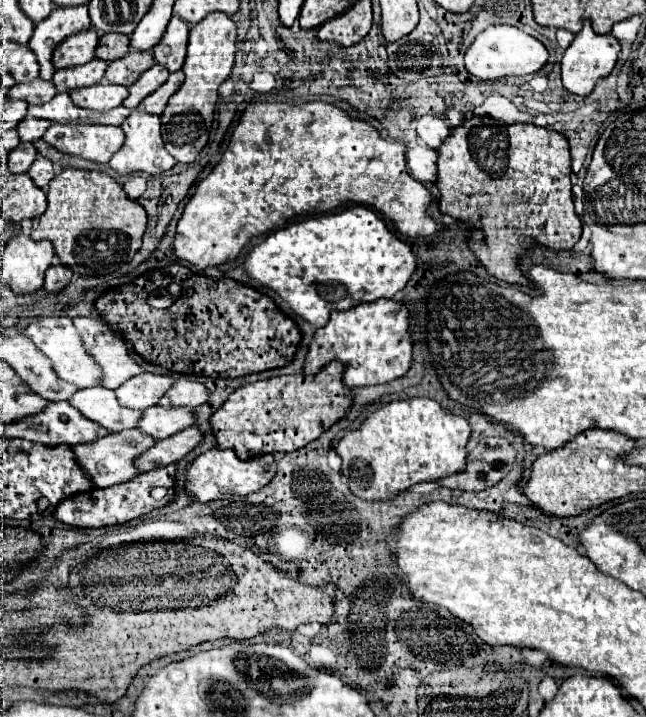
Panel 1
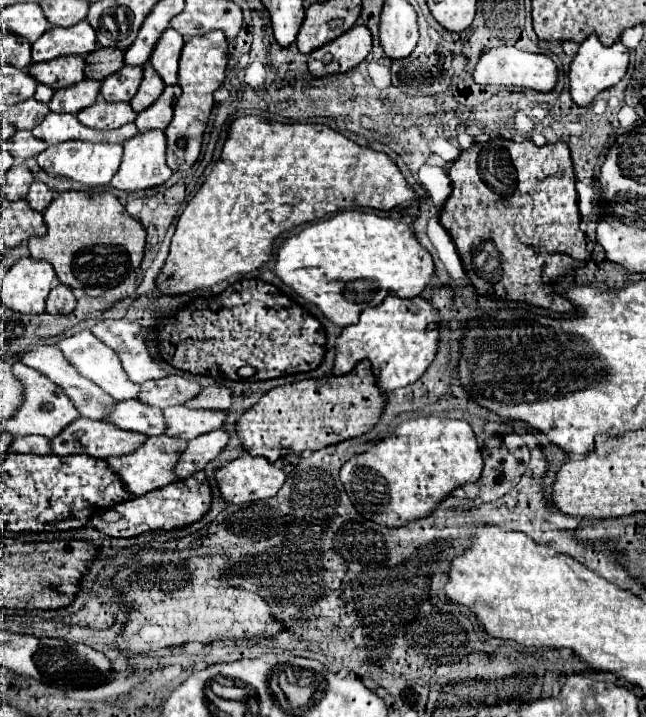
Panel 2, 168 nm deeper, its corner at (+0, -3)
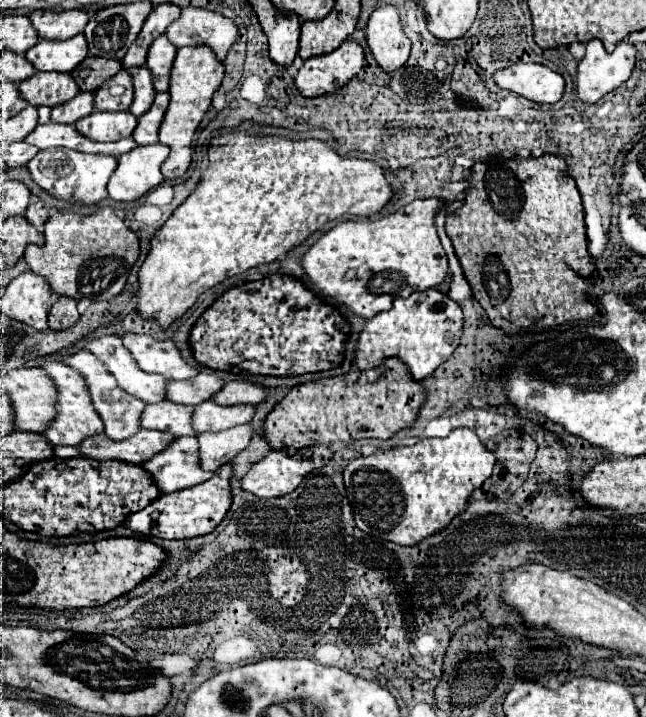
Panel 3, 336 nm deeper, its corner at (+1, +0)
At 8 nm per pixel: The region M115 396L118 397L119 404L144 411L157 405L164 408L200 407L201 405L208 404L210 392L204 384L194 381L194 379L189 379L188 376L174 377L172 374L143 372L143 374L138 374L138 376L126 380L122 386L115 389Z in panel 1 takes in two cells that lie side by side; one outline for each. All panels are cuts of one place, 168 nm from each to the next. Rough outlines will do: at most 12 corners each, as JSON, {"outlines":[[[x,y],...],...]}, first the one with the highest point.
{"outlines":[[[143,372],[115,389],[119,404],[159,405],[172,374]],[[178,376],[162,398],[164,408],[208,404],[201,382]]]}

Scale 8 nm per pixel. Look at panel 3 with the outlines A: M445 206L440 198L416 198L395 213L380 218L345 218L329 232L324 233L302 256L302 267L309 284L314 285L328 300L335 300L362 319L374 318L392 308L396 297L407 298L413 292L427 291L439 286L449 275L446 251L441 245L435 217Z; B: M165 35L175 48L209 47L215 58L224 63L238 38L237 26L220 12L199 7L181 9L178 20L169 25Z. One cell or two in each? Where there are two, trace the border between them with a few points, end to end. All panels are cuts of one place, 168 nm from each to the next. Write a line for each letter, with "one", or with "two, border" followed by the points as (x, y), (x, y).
A: one
B: one

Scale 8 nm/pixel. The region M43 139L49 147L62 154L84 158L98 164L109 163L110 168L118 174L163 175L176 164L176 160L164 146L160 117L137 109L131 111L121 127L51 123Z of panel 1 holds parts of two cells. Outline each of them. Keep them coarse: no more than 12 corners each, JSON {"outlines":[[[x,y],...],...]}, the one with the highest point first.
{"outlines":[[[135,109],[111,156],[118,174],[163,175],[176,164],[159,116]],[[51,123],[43,139],[62,154],[108,164],[120,126]]]}

